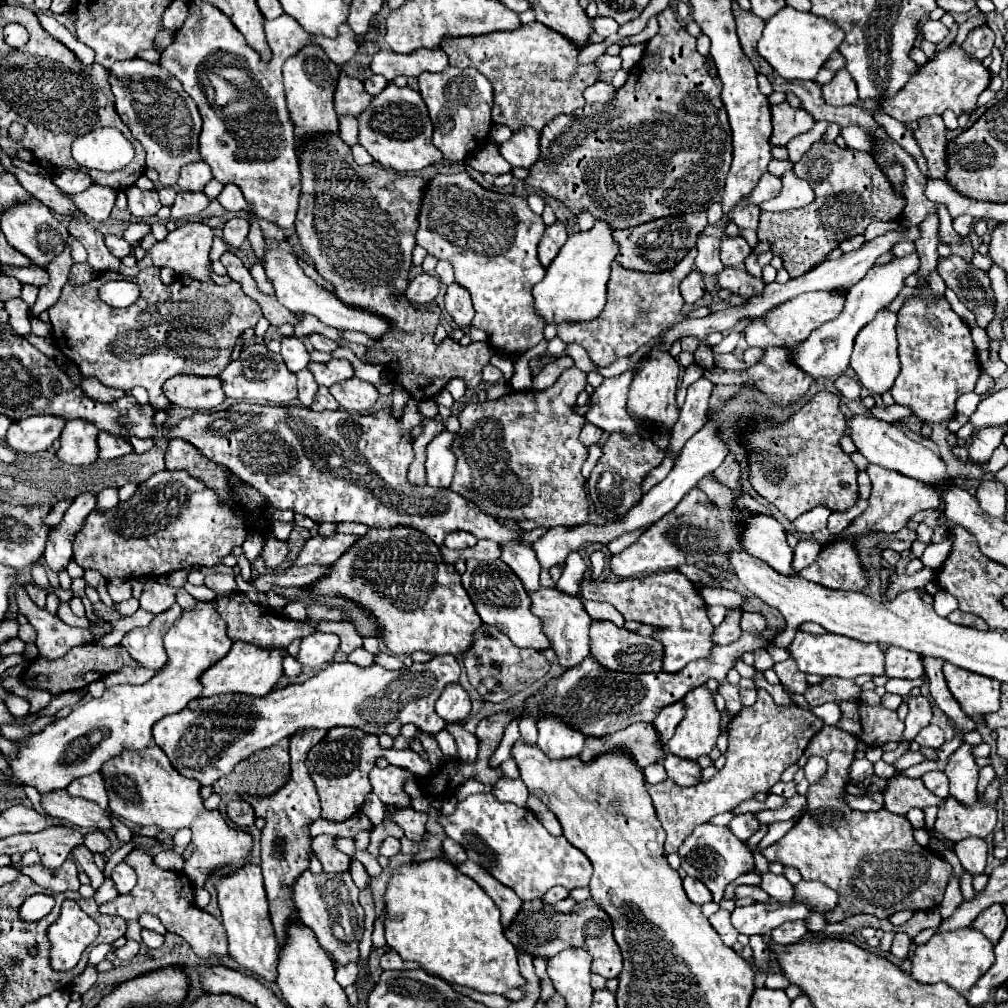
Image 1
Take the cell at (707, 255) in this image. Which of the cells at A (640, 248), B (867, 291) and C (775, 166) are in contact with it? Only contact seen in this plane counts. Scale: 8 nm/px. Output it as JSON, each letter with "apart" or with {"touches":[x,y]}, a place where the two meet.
{"A":{"touches":[697,238]},"B":"apart","C":"apart"}

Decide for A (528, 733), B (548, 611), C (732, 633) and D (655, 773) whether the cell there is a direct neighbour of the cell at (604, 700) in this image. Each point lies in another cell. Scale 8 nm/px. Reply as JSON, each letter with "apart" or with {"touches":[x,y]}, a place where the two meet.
{"A":{"touches":[531,714]},"B":{"touches":[578,664]},"C":{"touches":[730,642]},"D":"apart"}

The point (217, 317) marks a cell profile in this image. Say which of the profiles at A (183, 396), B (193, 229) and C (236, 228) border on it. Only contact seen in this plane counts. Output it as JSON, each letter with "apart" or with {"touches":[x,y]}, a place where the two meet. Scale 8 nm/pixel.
{"A":{"touches":[182,374]},"B":{"touches":[194,278]},"C":"apart"}

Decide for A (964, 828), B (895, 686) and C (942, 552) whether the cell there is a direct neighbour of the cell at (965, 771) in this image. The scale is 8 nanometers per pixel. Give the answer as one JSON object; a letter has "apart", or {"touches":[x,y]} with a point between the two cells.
{"A":{"touches":[962,802]},"B":"apart","C":"apart"}

